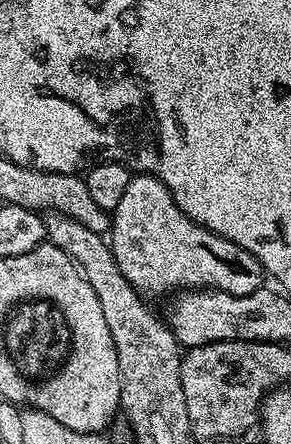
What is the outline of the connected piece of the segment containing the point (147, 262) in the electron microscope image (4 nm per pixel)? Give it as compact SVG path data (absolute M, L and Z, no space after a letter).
M134 174L127 185L127 193L119 200L119 205L111 212L111 226L107 232L107 242L113 251L115 261L127 277L127 281L142 296L165 295L168 291L180 293L194 289L226 291L232 295L246 295L258 291L266 282L267 276L261 262L247 249L219 237L214 231L199 226L171 197L171 193L153 175Z

